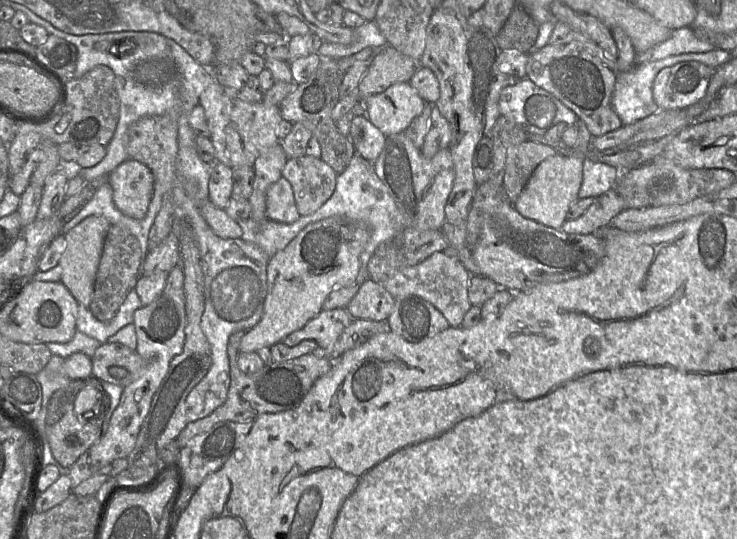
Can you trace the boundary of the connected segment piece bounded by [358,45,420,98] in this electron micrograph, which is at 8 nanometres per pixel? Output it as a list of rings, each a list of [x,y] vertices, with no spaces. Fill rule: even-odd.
[[[386,45],[370,61],[368,71],[362,77],[358,91],[362,98],[381,93],[396,83],[409,82],[420,63]]]

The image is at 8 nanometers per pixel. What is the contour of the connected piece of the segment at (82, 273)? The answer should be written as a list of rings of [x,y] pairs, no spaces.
[[[90,215],[65,234],[66,248],[58,263],[62,267],[61,282],[76,301],[87,308],[91,303],[104,240],[110,226],[111,223],[105,217]]]

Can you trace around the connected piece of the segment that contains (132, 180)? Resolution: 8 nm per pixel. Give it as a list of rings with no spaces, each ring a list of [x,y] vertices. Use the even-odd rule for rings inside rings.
[[[129,158],[110,172],[108,182],[119,211],[136,220],[143,219],[154,191],[154,177],[150,168]]]

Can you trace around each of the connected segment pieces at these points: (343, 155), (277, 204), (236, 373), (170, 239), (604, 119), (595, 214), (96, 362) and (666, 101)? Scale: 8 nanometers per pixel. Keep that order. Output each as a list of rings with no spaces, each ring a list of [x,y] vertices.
[[[366,47],[356,54],[343,58],[324,58],[307,82],[296,86],[279,105],[281,117],[291,123],[301,123],[316,137],[321,148],[321,159],[330,165],[337,174],[342,173],[356,153],[349,136],[343,135],[335,125],[332,112],[340,99],[339,87],[346,72],[357,61],[368,60],[375,47]]]
[[[283,176],[267,191],[266,215],[270,221],[286,224],[293,223],[301,217],[296,207],[292,186]]]
[[[237,330],[229,335],[227,342],[227,355],[230,367],[230,385],[226,401],[208,416],[193,422],[188,422],[175,439],[182,449],[194,436],[211,429],[222,421],[246,422],[264,413],[277,413],[297,408],[317,379],[327,374],[335,360],[324,357],[320,349],[313,353],[297,358],[265,364],[261,370],[254,374],[243,373],[237,364],[239,344],[245,335],[244,330]]]
[[[171,232],[157,247],[148,251],[142,274],[168,273],[177,264],[180,264],[179,239]]]
[[[580,41],[566,44],[546,44],[529,52],[526,67],[527,76],[539,87],[545,89],[582,121],[590,134],[604,135],[620,128],[623,123],[611,105],[616,83],[616,73],[602,61],[587,52]]]
[[[611,189],[597,197],[582,216],[567,219],[561,229],[574,234],[596,233],[600,228],[610,225],[612,219],[626,209],[628,206],[625,200],[615,189]]]
[[[104,342],[96,349],[91,357],[92,375],[99,380],[105,380],[118,385],[124,377],[116,378],[109,372],[112,366],[123,367],[133,374],[133,380],[138,379],[146,369],[147,361],[134,349],[118,342]]]
[[[698,61],[680,62],[663,68],[653,82],[655,103],[660,110],[692,106],[705,96],[713,71]]]

